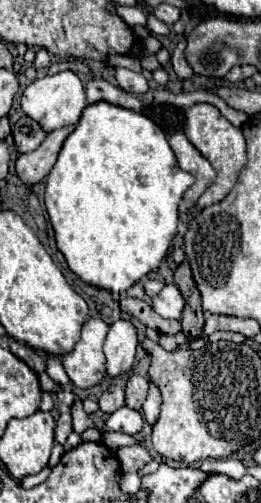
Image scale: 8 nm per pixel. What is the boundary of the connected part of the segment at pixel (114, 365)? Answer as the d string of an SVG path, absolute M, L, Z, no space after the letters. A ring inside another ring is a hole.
M116 321L110 325L106 343L104 343L104 355L106 355L106 375L116 377L124 371L128 371L134 363L138 345L136 329L130 321Z

